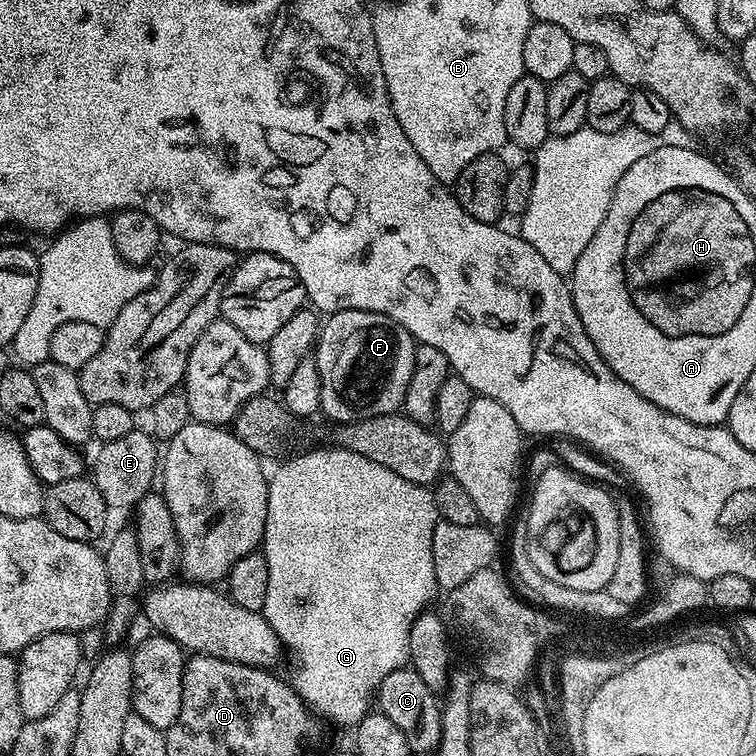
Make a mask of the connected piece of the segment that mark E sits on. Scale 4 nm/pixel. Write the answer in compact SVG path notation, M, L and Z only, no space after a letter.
M134 430L130 434L126 434L123 438L114 438L114 442L106 442L97 447L96 461L91 461L90 464L90 479L98 486L98 494L102 494L102 498L107 502L109 509L116 510L116 508L128 508L128 510L135 509L139 504L140 499L147 496L149 492L153 491L155 482L158 480L158 465L162 460L162 452L158 447L156 449L157 441L153 439L147 431Z

